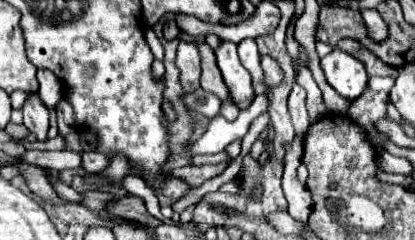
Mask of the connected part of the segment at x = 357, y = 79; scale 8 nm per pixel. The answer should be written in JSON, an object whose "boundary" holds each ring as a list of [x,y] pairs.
{"boundary":[[[333,49],[321,59],[321,69],[327,83],[345,99],[353,101],[367,89],[367,71],[359,59]]]}

